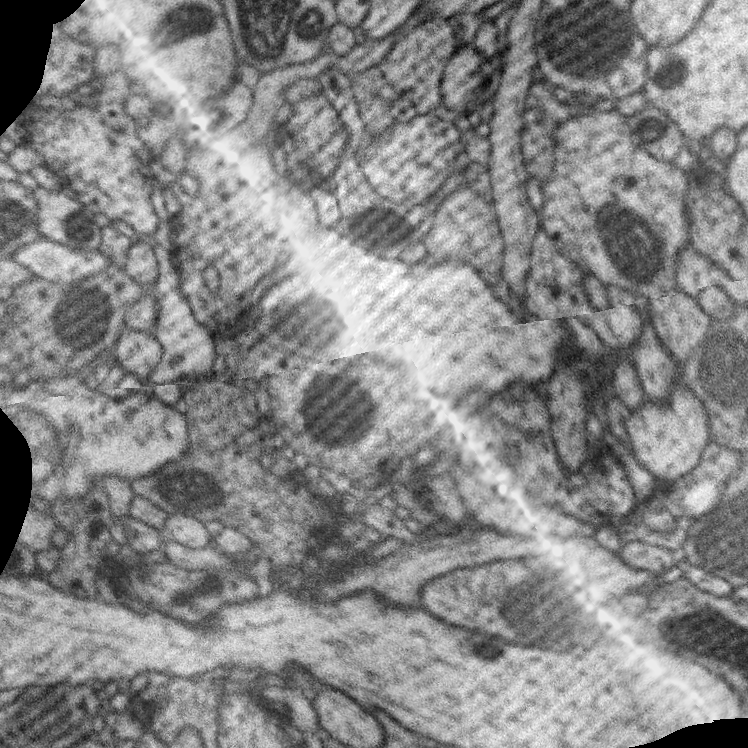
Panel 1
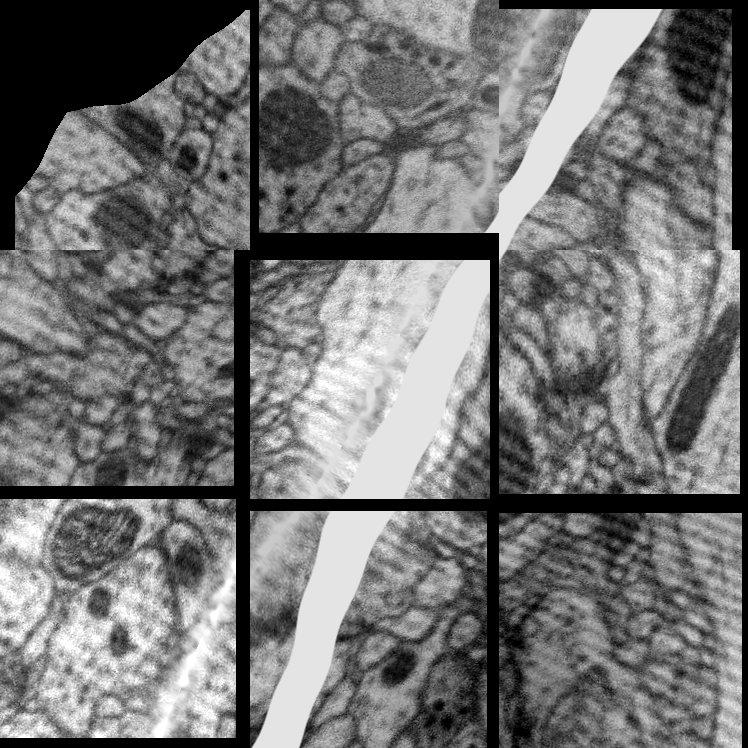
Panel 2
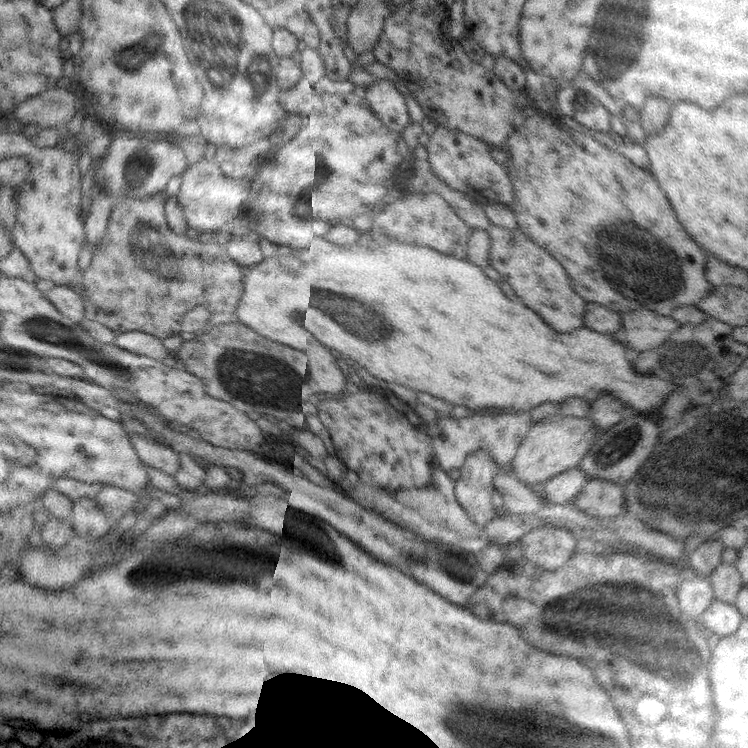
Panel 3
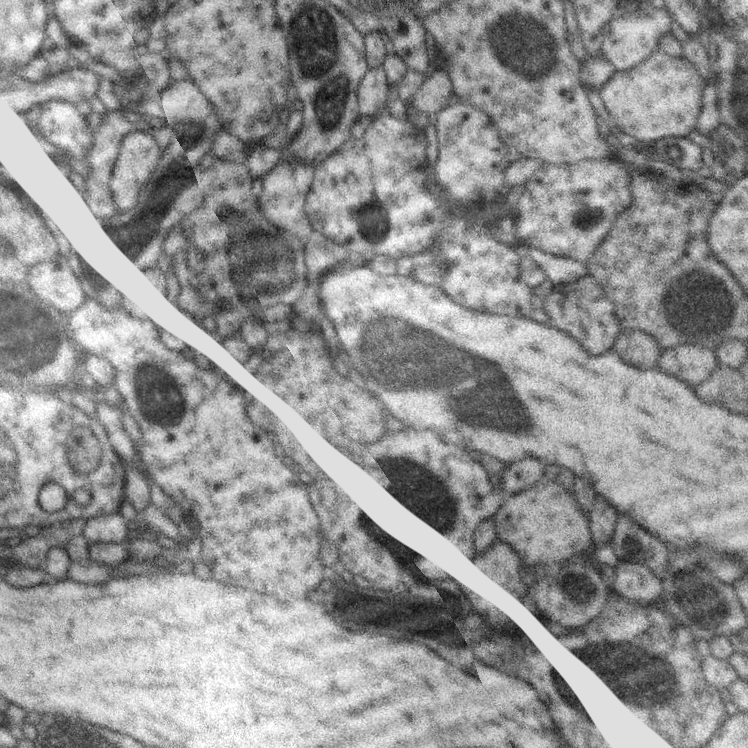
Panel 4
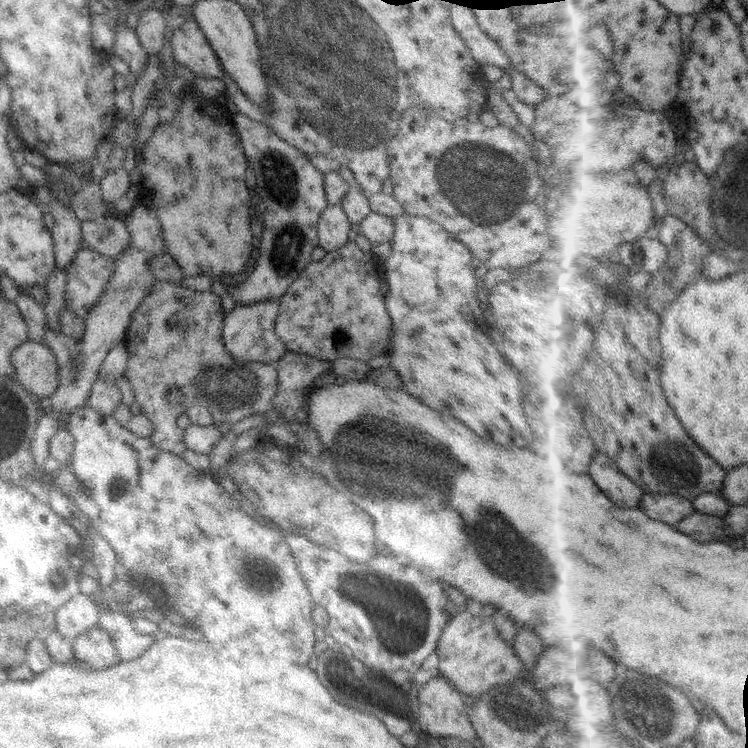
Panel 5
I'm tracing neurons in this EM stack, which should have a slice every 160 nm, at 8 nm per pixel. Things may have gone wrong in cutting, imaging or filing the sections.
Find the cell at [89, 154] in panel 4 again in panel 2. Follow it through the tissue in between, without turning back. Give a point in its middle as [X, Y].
[333, 734]

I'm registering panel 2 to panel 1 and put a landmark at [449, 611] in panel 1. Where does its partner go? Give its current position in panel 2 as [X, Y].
[696, 353]

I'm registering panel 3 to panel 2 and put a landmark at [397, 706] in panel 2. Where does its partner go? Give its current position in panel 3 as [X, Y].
[0, 316]

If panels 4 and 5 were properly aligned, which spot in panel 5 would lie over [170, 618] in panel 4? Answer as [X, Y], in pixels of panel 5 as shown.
[169, 692]

